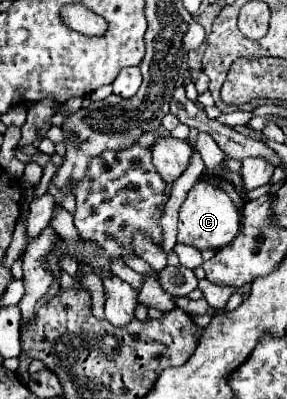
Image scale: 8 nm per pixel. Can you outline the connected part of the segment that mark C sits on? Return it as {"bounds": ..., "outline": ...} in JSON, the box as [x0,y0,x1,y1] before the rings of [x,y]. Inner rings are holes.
{"bounds":[178,180,240,250],"outline":[[[198,180],[190,188],[184,204],[180,206],[178,242],[190,244],[198,250],[208,250],[208,248],[220,250],[234,240],[238,230],[240,230],[240,214],[236,210],[236,206],[232,204],[230,196],[220,186],[216,186],[208,180]]]}

